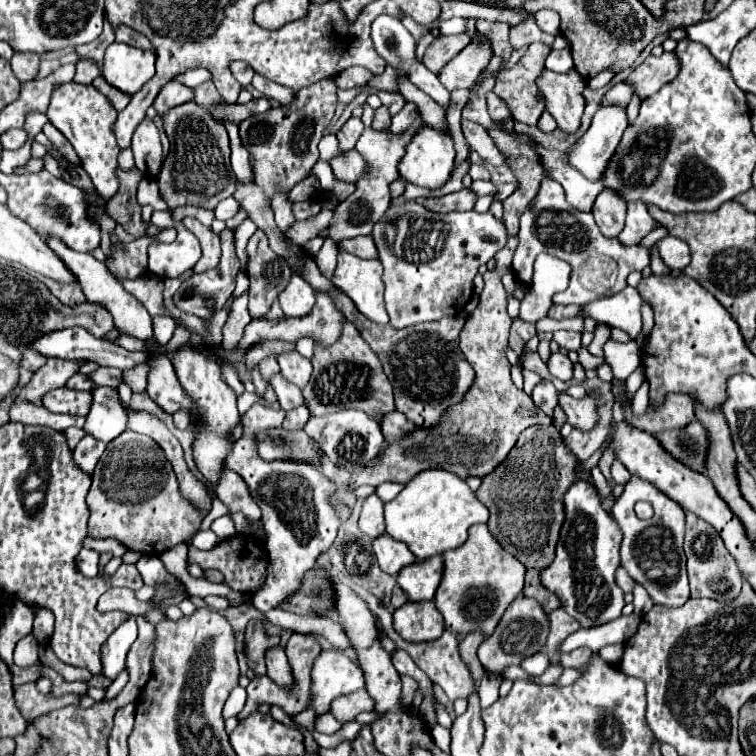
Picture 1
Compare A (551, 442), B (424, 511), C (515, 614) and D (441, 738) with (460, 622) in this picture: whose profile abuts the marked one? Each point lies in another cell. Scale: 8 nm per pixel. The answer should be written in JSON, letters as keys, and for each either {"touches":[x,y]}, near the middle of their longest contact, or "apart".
{"A":{"touches":[508,553]},"B":{"touches":[466,538]},"C":{"touches":[503,613]},"D":"apart"}

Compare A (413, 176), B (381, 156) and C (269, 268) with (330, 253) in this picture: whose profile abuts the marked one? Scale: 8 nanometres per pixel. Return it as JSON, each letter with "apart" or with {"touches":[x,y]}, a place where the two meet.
{"A":"apart","B":{"touches":[332,239]},"C":"apart"}

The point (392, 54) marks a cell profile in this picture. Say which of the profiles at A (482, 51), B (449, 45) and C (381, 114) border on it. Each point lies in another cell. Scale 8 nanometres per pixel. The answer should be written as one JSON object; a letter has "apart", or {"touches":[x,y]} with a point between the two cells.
{"A":{"touches":[442,84]},"B":{"touches":[429,69]},"C":"apart"}

